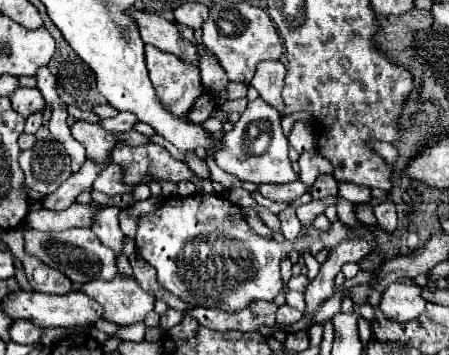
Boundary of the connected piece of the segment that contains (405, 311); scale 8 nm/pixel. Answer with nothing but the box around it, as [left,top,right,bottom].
[379,282,427,322]

